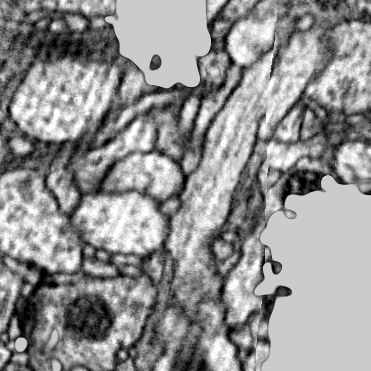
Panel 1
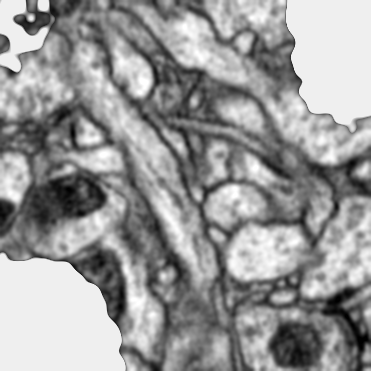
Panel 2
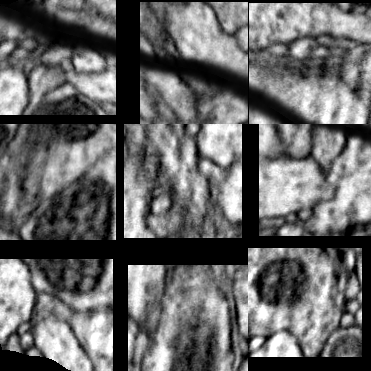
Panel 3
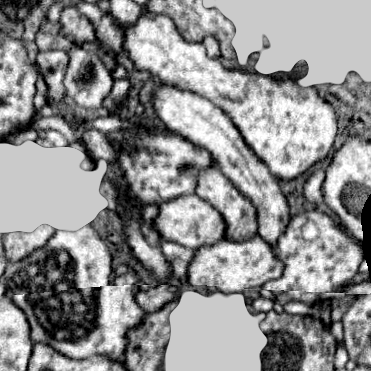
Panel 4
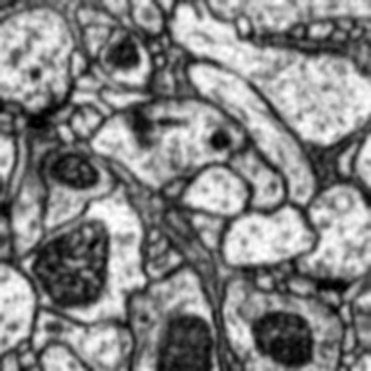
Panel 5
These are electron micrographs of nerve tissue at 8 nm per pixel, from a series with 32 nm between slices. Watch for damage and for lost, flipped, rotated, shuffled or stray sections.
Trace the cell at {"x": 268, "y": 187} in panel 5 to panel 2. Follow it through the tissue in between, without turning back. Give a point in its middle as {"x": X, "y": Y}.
{"x": 246, "y": 166}

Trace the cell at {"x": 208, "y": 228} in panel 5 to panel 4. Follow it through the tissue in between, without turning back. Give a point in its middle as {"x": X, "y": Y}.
{"x": 180, "y": 257}

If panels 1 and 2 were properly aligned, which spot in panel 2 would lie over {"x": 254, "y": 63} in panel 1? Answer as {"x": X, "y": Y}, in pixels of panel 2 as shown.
{"x": 129, "y": 96}

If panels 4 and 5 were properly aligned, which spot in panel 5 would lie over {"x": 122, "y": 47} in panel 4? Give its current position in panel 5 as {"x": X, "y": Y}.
{"x": 160, "y": 28}

